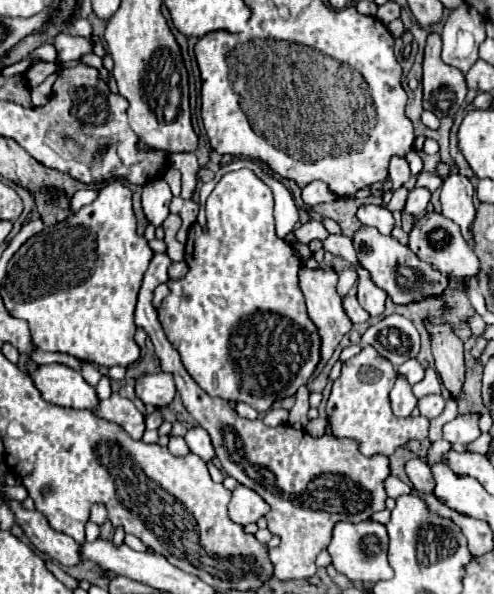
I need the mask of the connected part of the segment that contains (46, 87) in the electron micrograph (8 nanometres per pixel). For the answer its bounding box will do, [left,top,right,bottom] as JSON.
[30,72,57,106]

